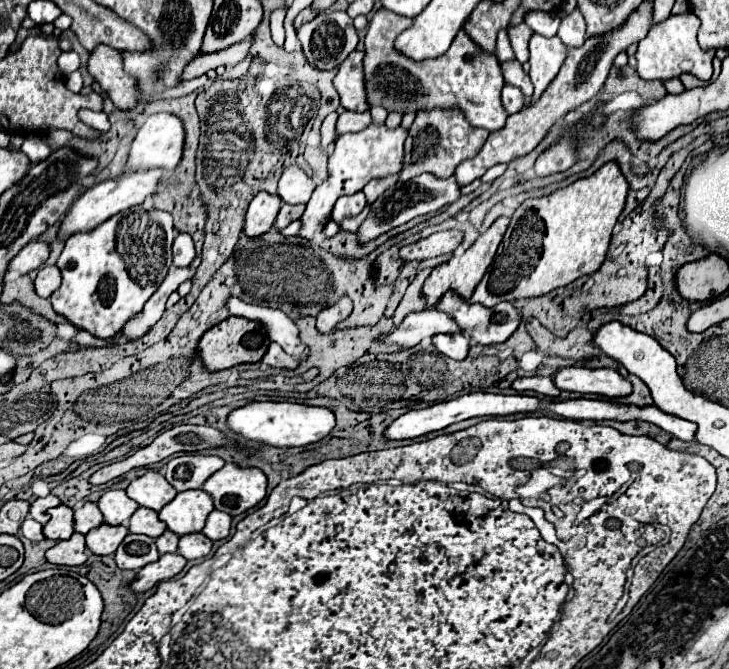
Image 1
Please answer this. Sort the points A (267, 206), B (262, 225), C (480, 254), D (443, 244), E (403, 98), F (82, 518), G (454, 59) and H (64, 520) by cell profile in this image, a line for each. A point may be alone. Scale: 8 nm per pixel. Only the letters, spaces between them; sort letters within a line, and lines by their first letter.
A B
C
D
E G
F
H

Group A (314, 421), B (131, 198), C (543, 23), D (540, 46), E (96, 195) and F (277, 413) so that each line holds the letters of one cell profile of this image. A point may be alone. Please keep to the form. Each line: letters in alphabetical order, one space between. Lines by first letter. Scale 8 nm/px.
A F
B E
C
D

